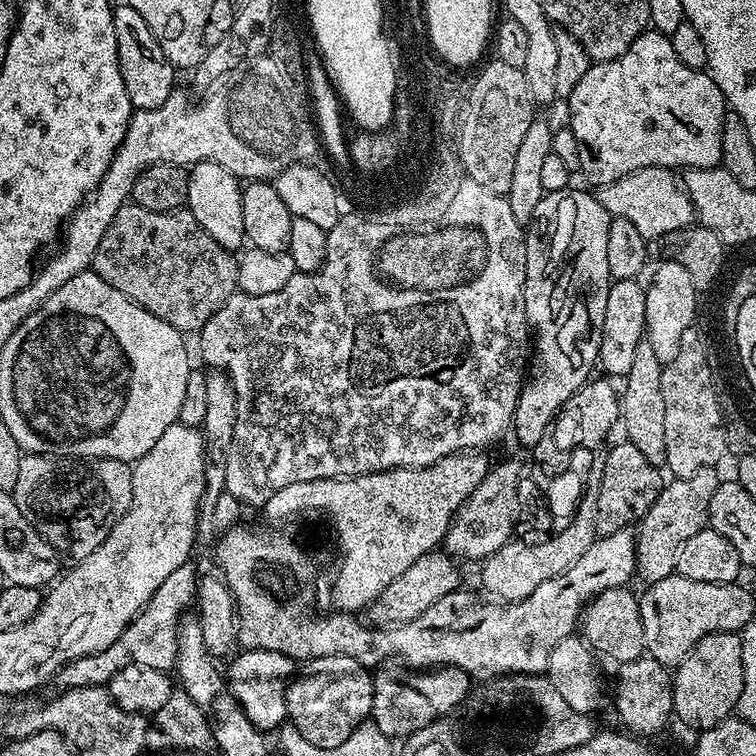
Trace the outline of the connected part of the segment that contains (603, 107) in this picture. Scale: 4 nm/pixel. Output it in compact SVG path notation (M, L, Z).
M645 30L641 36L634 38L634 42L630 46L630 50L626 50L626 54L613 60L601 60L589 66L585 76L582 77L582 82L578 82L578 86L574 86L574 90L566 98L566 104L568 104L569 120L567 123L571 127L574 138L578 138L579 171L585 172L593 180L593 185L609 184L626 174L637 172L643 168L687 170L689 168L715 168L720 164L722 158L722 122L726 111L726 101L722 90L718 90L718 86L707 71L686 66L686 62L682 62L682 58L678 58L678 54L674 54L671 39L655 30Z

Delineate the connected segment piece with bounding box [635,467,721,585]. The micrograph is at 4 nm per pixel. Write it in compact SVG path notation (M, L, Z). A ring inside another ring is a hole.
M715 467L703 468L690 478L669 479L660 489L654 506L650 506L647 514L639 520L638 527L635 529L636 576L644 579L645 585L673 575L682 542L694 538L694 534L708 527L710 498L714 498L714 490L721 481L721 477L716 476L716 471Z

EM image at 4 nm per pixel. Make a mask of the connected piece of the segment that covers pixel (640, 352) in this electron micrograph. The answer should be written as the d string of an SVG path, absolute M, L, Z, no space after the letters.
M648 339L638 342L630 374L623 377L624 392L620 396L620 415L627 443L634 445L647 461L657 466L666 465L666 405L662 399L662 370Z

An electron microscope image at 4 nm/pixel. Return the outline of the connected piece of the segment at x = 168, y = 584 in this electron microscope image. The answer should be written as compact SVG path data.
M191 563L179 566L167 575L148 604L122 630L110 646L100 653L80 657L61 668L56 673L55 683L60 683L61 689L66 688L99 688L106 686L118 674L118 670L126 670L126 666L154 666L154 670L171 673L176 666L178 654L178 638L176 631L180 625L180 617L185 615L187 604L196 599L196 581L198 572L192 569Z

